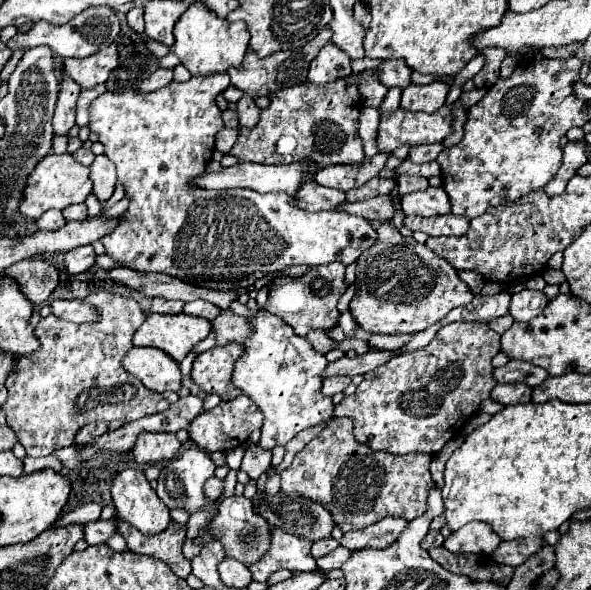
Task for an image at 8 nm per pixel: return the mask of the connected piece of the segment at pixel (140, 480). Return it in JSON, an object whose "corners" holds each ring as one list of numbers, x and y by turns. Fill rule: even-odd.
{"corners":[[126,468,112,480,112,502,128,524,142,534,158,534,170,524,170,512,150,488,146,476,138,468]]}

